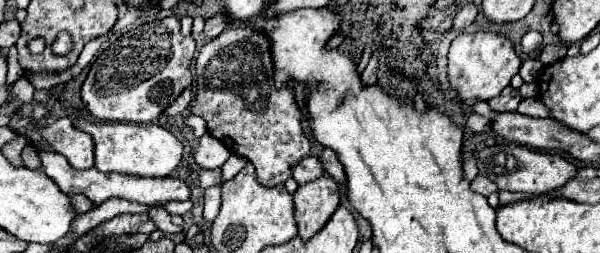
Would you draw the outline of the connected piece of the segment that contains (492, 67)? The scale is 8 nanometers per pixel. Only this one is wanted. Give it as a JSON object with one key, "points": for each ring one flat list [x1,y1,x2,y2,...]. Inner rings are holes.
{"points":[[477,31,457,35,449,47,449,81,451,87,459,93,463,101,477,99,489,101,497,97,505,85,511,83,511,77,519,73,521,59,513,47,513,43,497,33]]}

